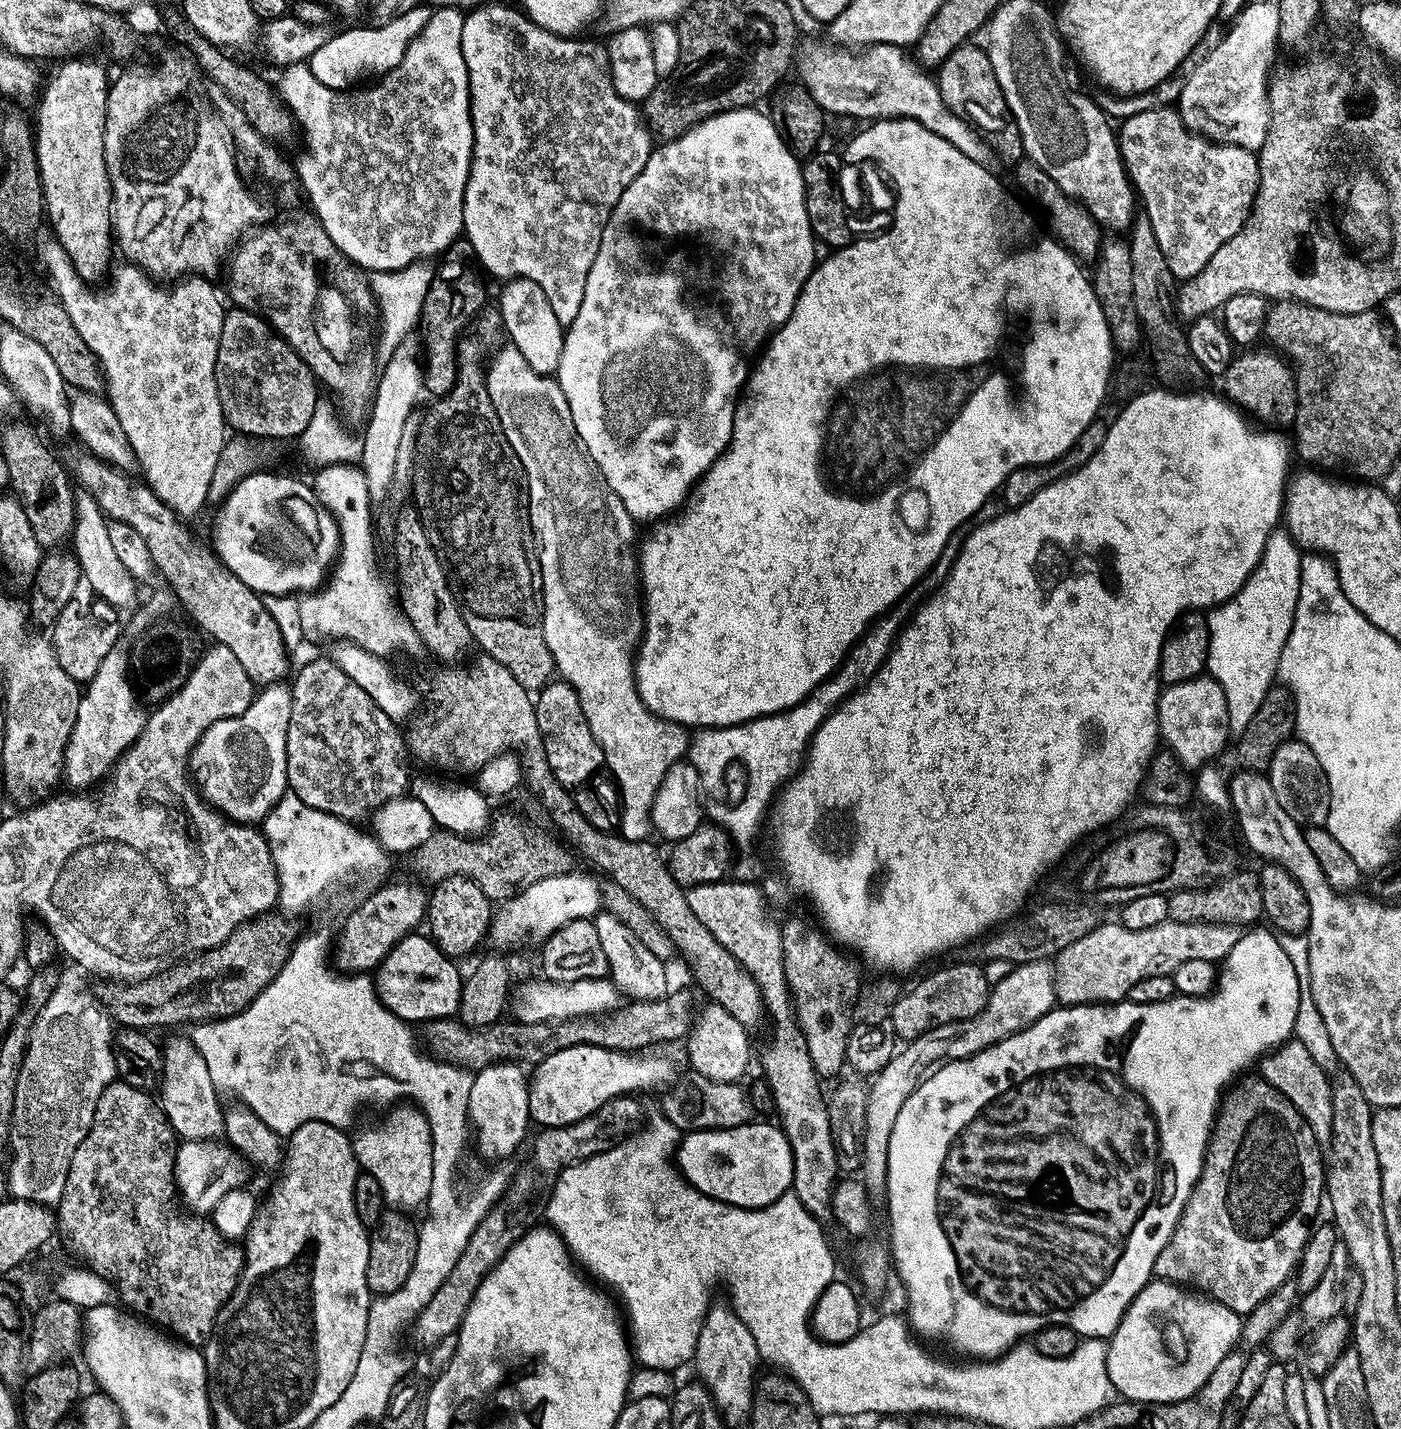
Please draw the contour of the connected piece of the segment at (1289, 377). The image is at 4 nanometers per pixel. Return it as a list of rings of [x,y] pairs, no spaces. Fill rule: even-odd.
[[[1257,347],[1255,350],[1244,352],[1233,359],[1232,364],[1224,372],[1222,383],[1223,395],[1231,403],[1245,413],[1253,412],[1264,420],[1282,419],[1291,421],[1296,415],[1296,378],[1294,369],[1279,351],[1269,350],[1267,347]],[[1272,351],[1272,352],[1267,352]]]

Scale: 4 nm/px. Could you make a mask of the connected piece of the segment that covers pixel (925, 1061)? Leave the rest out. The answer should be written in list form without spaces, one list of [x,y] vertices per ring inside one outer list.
[[[1034,960],[1028,964],[1015,965],[1001,978],[993,983],[988,997],[988,1007],[984,1008],[973,1020],[955,1020],[949,1024],[943,1024],[937,1028],[930,1028],[921,1034],[916,1040],[909,1040],[897,1051],[896,1056],[885,1066],[882,1071],[875,1073],[871,1081],[869,1092],[869,1104],[867,1106],[867,1124],[865,1124],[864,1147],[862,1163],[864,1162],[864,1174],[862,1180],[868,1187],[873,1197],[883,1197],[888,1183],[888,1143],[890,1134],[894,1130],[894,1122],[898,1114],[902,1114],[902,1106],[906,1106],[906,1098],[915,1090],[916,1085],[925,1079],[941,1062],[950,1060],[965,1060],[1006,1038],[1010,1038],[1015,1032],[1021,1032],[1023,1028],[1029,1028],[1034,1022],[1038,1022],[1047,1012],[1057,1007],[1056,998],[1056,974],[1057,969],[1047,960]]]

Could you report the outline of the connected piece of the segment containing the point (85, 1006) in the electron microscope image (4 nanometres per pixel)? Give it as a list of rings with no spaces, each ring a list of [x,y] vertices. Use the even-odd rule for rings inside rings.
[[[68,966],[65,972],[59,973],[57,988],[50,994],[46,1006],[38,1014],[32,1026],[32,1032],[29,1034],[28,1049],[25,1050],[24,1061],[21,1064],[20,1073],[17,1076],[16,1093],[14,1094],[13,1114],[11,1120],[11,1132],[8,1136],[8,1145],[10,1153],[12,1152],[12,1161],[8,1164],[8,1193],[13,1200],[30,1200],[33,1204],[43,1204],[45,1206],[59,1205],[62,1198],[62,1190],[66,1190],[66,1178],[70,1174],[70,1162],[74,1158],[74,1150],[86,1138],[86,1134],[92,1128],[94,1122],[94,1110],[98,1098],[106,1090],[108,1084],[117,1079],[116,1071],[116,1053],[114,1051],[114,1020],[107,1007],[96,1004],[96,996],[87,988],[89,977],[83,968],[77,966]]]

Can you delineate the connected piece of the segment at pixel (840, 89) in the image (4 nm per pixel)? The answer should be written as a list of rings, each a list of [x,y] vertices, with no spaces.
[[[878,44],[867,49],[865,56],[851,56],[851,51],[832,48],[816,48],[804,60],[804,84],[808,95],[814,98],[814,102],[824,109],[825,113],[837,112],[840,116],[853,116],[860,122],[875,122],[878,120],[913,120],[926,130],[946,138],[950,146],[962,150],[966,158],[978,162],[978,166],[989,170],[995,169],[998,157],[989,141],[965,117],[955,111],[946,102],[940,93],[939,83],[932,80],[927,71],[915,59],[907,56],[905,49],[899,44]]]

